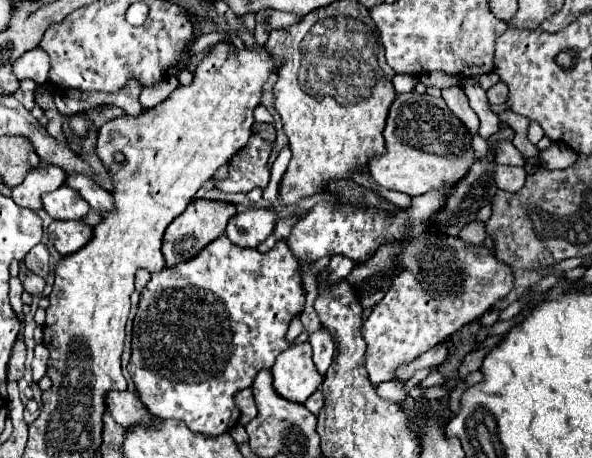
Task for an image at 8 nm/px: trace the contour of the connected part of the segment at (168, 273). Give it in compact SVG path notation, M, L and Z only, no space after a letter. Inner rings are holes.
M217 238L217 242L213 242L213 246L207 246L205 250L201 250L201 254L197 258L193 258L189 262L181 262L181 266L163 268L161 272L153 274L149 284L143 288L139 310L133 320L133 352L131 352L127 370L135 382L139 400L145 404L145 408L155 418L181 420L187 424L187 428L191 432L199 432L199 434L207 434L207 436L219 436L219 434L229 432L237 424L239 414L241 414L235 404L235 394L243 388L249 388L253 384L257 372L269 370L273 366L275 358L291 346L291 342L285 340L285 334L287 334L289 322L303 312L303 306L305 306L305 288L303 288L303 280L301 280L299 260L293 258L293 252L289 250L289 246L285 242L277 242L267 254L261 254L259 250L253 250L253 248L235 246L229 238Z

